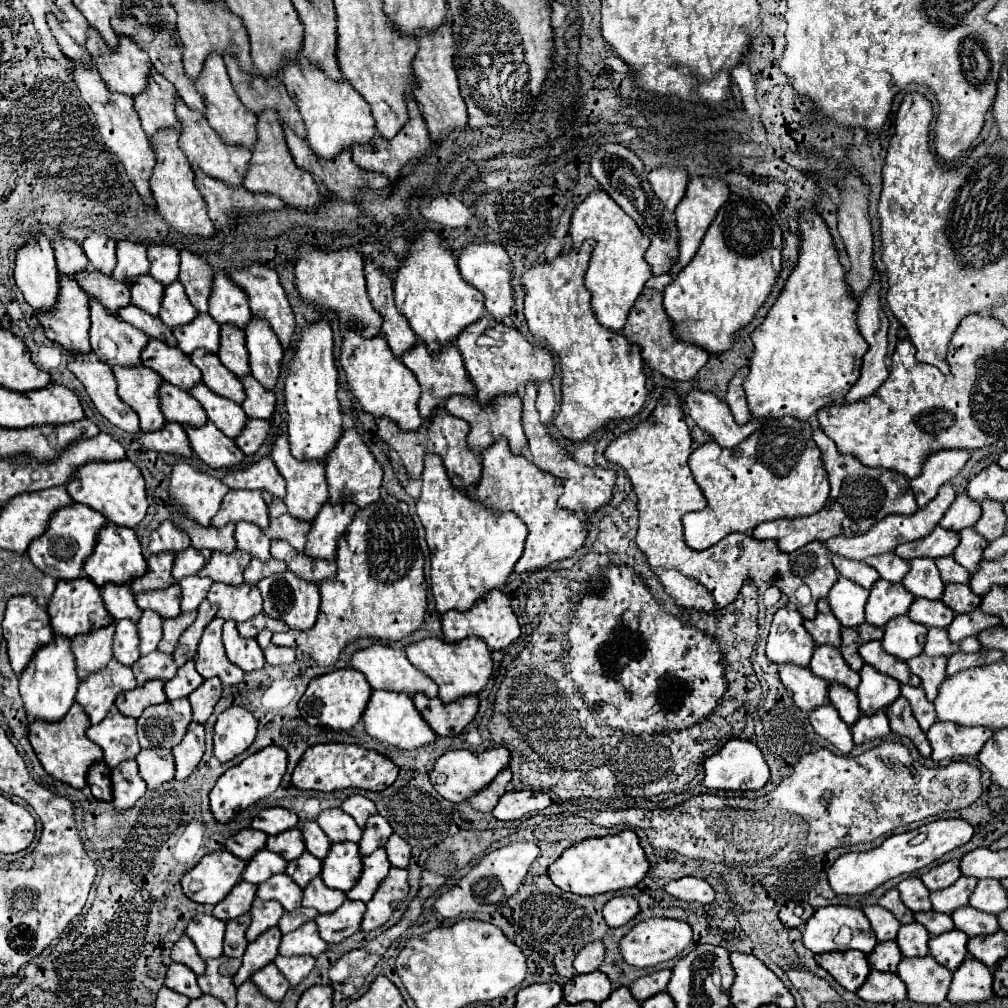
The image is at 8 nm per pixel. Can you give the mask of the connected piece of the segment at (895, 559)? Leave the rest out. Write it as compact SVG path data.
M894 552L872 556L872 558L866 558L864 562L870 564L872 568L876 568L880 578L884 578L888 582L902 582L904 574L910 570L910 564L904 558L896 556Z

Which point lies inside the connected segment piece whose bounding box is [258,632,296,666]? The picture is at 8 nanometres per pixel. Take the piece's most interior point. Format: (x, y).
(275, 655)

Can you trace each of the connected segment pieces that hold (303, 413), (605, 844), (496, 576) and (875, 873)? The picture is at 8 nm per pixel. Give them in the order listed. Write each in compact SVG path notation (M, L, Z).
M322 318L306 326L294 350L296 352L288 364L288 376L284 380L290 450L296 460L324 462L326 454L334 448L336 440L342 434L342 414L336 398L338 370L332 354L332 328L328 320Z
M622 830L612 836L586 838L582 842L576 842L568 846L554 864L548 866L548 876L558 888L580 896L616 892L622 888L636 886L646 876L646 872L648 860L638 844L636 832L632 830Z
M428 454L424 460L422 472L422 494L416 502L418 516L426 528L426 542L432 554L432 596L436 600L436 610L440 614L448 610L470 610L478 598L482 598L492 588L502 588L514 570L514 564L524 552L526 540L526 524L514 512L496 512L486 504L480 504L468 498L466 492L460 492L452 486L442 458L436 454Z
M946 818L924 824L912 832L894 834L886 838L878 848L868 852L848 852L842 854L828 870L828 882L836 894L868 894L880 884L900 874L914 872L938 860L942 854L966 844L974 834L974 828L962 818Z

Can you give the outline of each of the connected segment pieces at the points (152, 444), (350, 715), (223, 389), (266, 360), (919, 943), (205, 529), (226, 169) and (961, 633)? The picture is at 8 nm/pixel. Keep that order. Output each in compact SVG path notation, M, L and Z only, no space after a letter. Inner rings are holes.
M166 422L160 430L154 432L136 432L136 438L146 446L156 452L176 452L184 458L192 456L188 436L184 434L184 428L176 422Z
M340 668L334 672L322 674L308 684L304 696L298 702L300 716L310 726L326 726L332 730L350 730L362 718L362 710L366 708L370 694L372 694L372 688L368 686L368 680L364 678L364 674L360 674L354 668Z
M204 348L192 352L192 362L202 370L202 382L212 388L216 394L234 400L234 402L242 402L244 400L244 388L242 382L236 374L232 374L214 352L208 352Z
M252 316L252 322L246 324L244 332L246 332L250 372L262 386L268 386L272 390L280 372L282 346L274 330L268 326L268 322L256 316Z
M918 922L904 924L896 936L896 944L900 946L900 952L904 956L926 956L928 940L930 940L928 930L924 926L920 926Z
M170 502L170 518L188 532L192 546L196 546L196 550L202 548L210 548L210 550L224 550L224 552L232 552L236 548L236 540L234 540L234 524L230 522L228 526L200 526L198 522L194 522L192 518L184 518L184 514L178 514L178 510L172 506Z
M176 98L176 116L182 124L182 132L180 132L180 148L186 152L188 160L192 166L202 168L208 176L222 180L230 186L240 186L242 178L244 178L244 170L248 168L248 158L252 156L252 152L246 146L230 146L226 144L218 132L214 132L208 126L208 120L204 118L202 112L194 112L190 110L182 98Z
M976 608L972 614L956 614L952 624L948 626L948 634L952 638L952 642L960 642L966 636L976 636L980 634L980 630L992 628L1000 624L998 616L992 614L984 614L980 608Z

